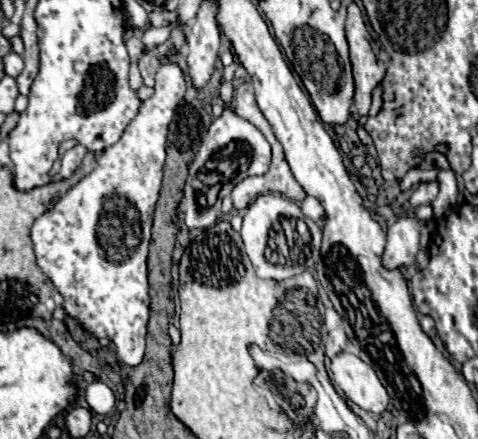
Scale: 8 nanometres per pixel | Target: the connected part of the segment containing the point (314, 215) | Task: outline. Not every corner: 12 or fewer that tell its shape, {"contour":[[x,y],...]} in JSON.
{"contour":[[311,196],[301,202],[305,216],[315,222],[325,220],[325,210]]}

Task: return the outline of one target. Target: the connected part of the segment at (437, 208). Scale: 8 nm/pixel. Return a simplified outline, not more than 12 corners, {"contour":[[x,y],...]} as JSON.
{"contour":[[450,168],[437,174],[439,194],[431,202],[435,218],[457,204],[458,183]]}

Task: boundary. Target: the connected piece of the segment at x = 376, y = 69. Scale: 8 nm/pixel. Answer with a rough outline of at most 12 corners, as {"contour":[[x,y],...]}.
{"contour":[[347,8],[345,34],[353,66],[353,104],[361,116],[383,80],[363,14]]}

